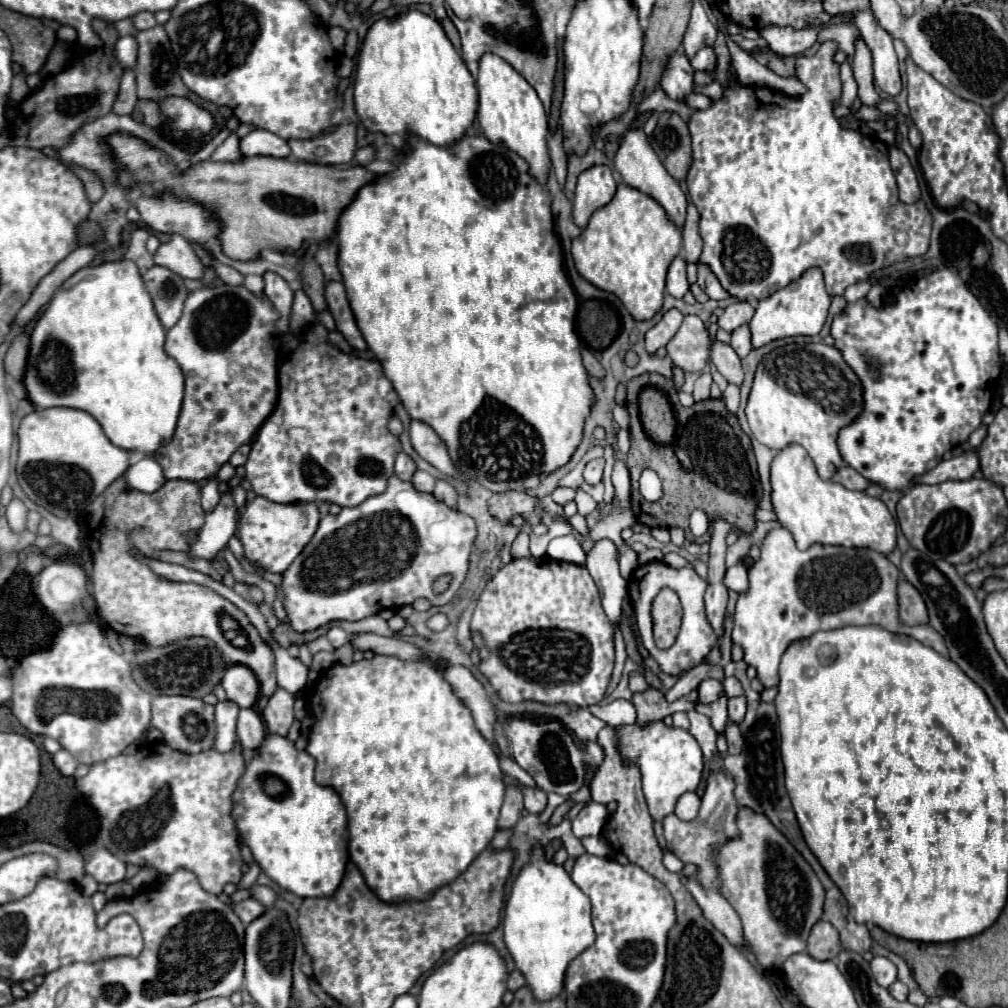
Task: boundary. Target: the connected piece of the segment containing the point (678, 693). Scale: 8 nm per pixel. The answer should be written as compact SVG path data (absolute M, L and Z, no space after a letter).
M703 661L701 665L693 667L693 669L687 671L685 675L681 675L679 681L665 693L665 699L667 699L669 703L677 701L679 697L683 697L683 695L687 695L689 691L697 689L697 685L699 685L703 679L707 679L707 677L713 677L713 679L723 681L723 669L721 669L719 665L713 665L713 663Z

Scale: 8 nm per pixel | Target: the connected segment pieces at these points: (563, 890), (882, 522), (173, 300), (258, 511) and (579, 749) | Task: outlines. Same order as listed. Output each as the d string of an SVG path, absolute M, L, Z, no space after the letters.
M537 849L533 853L531 863L525 865L519 877L515 879L513 891L505 909L503 927L505 927L505 945L515 961L515 967L523 973L537 1001L551 1001L559 997L565 989L565 973L567 973L569 961L573 961L573 957L581 955L585 949L589 949L595 943L595 931L591 927L589 897L583 895L583 891L571 881L569 873L565 873L561 865L545 861L543 849Z
M789 445L775 455L771 463L771 485L777 519L785 529L791 531L799 549L821 543L867 547L881 555L889 555L897 547L897 523L885 503L869 497L867 493L849 491L839 483L823 481L801 445Z
M153 265L143 273L143 281L163 327L171 329L179 321L185 297L189 295L183 279L167 267Z
M255 497L245 505L245 511L239 517L239 539L243 543L245 559L257 569L269 573L285 573L293 559L303 551L317 531L321 513L315 503L273 503L265 497Z
M525 717L507 719L503 729L515 761L535 779L535 783L545 793L557 793L563 797L577 793L585 783L587 769L597 771L597 765L601 765L601 757L605 757L605 751L601 749L601 745L597 745L597 741L581 741L579 745L559 721L531 721Z

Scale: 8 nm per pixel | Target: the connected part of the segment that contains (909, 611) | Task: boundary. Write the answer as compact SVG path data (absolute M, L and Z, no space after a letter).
M901 581L897 587L899 595L899 621L903 625L927 625L927 607L919 595L919 591L909 585L907 581Z

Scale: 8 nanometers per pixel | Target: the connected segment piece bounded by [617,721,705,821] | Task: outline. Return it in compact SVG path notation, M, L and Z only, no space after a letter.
M661 721L651 723L647 727L637 725L621 725L619 731L619 749L621 755L635 761L641 767L643 777L643 793L649 805L649 813L653 819L661 821L665 815L673 813L677 799L687 793L695 791L703 777L703 753L697 745L695 737L677 727L665 727Z

